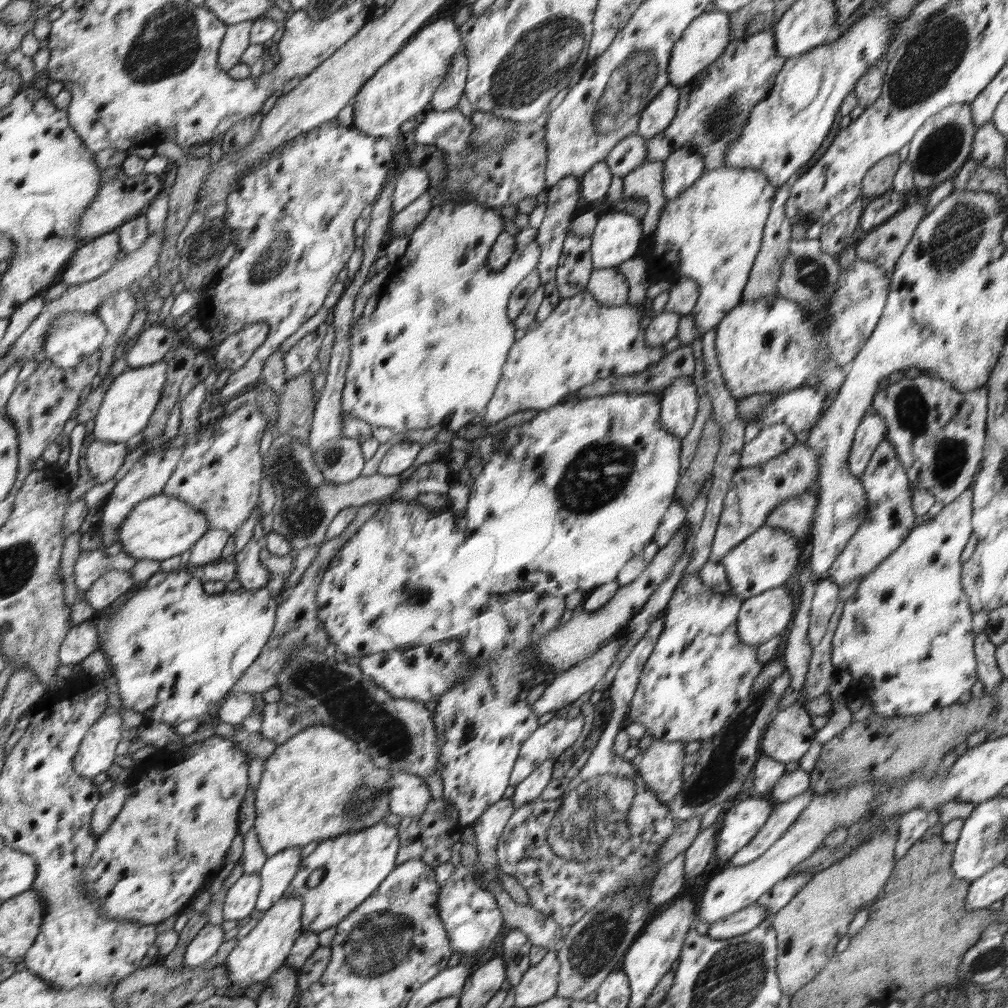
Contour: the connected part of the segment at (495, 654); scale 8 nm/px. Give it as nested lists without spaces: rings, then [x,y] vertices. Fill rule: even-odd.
[[[530,589],[526,592],[520,591],[520,594],[494,594],[490,595],[480,614],[467,627],[466,636],[458,639],[460,652],[466,660],[472,661],[476,675],[440,698],[434,713],[434,722],[441,756],[438,771],[443,780],[442,799],[456,805],[459,821],[464,827],[474,823],[483,816],[488,807],[503,799],[516,759],[522,753],[523,744],[538,728],[535,708],[530,710],[530,704],[526,704],[526,696],[532,690],[534,676],[534,670],[530,670],[526,664],[536,664],[538,667],[538,661],[528,659],[528,651],[532,652],[531,647],[560,626],[562,614],[562,596],[540,594]]]

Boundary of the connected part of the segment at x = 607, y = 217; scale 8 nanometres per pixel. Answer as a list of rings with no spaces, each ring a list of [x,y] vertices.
[[[626,211],[600,214],[591,235],[591,253],[596,269],[618,266],[634,256],[642,238],[642,224]]]

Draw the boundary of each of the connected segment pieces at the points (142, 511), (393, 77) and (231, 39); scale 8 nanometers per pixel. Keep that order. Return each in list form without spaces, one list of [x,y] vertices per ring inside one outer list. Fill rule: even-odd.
[[[164,493],[145,500],[131,512],[130,518],[119,532],[119,541],[123,544],[124,552],[140,561],[143,559],[163,561],[184,554],[187,549],[192,550],[210,530],[211,519],[207,513],[196,508],[194,504],[188,504],[186,500]]]
[[[454,18],[438,19],[423,28],[407,46],[383,64],[371,80],[355,96],[352,125],[368,136],[396,138],[402,122],[422,112],[432,100],[438,86],[446,78],[463,37],[460,28],[454,25]]]
[[[244,20],[229,27],[220,51],[219,65],[226,71],[241,62],[242,53],[247,49],[254,20]]]

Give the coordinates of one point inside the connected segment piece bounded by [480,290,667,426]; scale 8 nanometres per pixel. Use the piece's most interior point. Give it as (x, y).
(566, 351)

